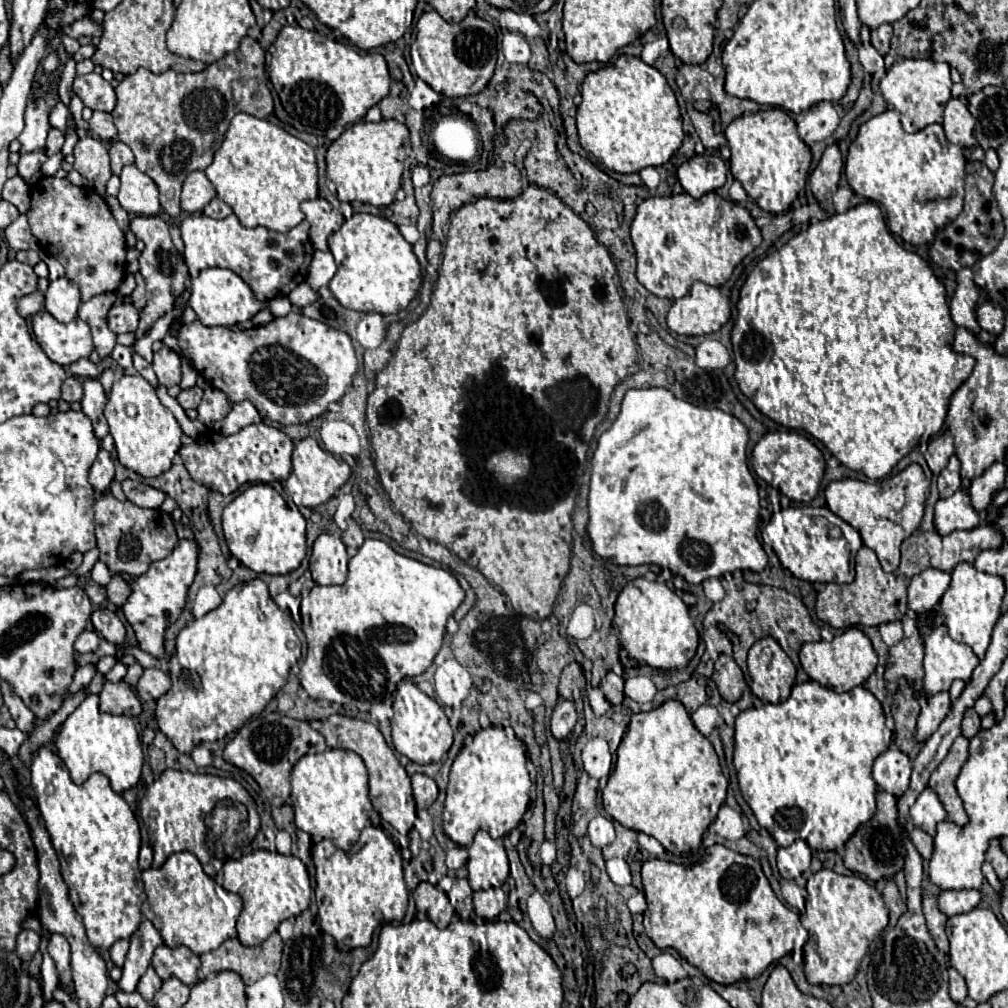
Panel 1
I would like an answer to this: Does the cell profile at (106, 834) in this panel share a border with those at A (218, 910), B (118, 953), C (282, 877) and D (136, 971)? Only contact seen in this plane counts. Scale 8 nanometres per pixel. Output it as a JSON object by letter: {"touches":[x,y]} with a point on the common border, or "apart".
{"A":{"touches":[144,894]},"B":{"touches":[117,941]},"C":"apart","D":{"touches":[136,929]}}

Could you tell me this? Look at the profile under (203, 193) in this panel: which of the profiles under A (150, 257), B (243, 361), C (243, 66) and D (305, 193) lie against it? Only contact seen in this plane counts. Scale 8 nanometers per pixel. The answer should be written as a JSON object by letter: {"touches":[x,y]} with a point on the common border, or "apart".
{"A":"apart","B":"apart","C":{"touches":[182,185]},"D":{"touches":[211,182]}}

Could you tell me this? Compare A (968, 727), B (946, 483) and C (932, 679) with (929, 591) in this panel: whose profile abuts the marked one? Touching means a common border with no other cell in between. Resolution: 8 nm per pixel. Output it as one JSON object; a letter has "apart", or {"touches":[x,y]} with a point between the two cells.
{"A":"apart","B":"apart","C":{"touches":[926,611]}}

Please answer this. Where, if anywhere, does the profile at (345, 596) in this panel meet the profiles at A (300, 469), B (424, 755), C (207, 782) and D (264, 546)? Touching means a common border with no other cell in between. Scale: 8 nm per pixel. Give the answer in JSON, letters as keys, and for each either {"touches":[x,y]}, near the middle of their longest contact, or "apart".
{"A":"apart","B":{"touches":[397,684]},"C":"apart","D":"apart"}

